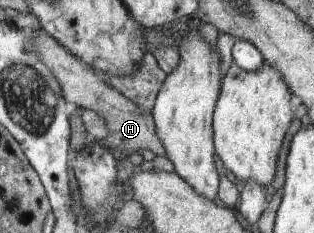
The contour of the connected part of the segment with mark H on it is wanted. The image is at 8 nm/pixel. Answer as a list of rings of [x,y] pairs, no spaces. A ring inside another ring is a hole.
[[[42,30],[40,34],[34,35],[36,50],[43,56],[43,60],[52,68],[56,74],[56,80],[64,90],[64,98],[67,102],[73,102],[76,106],[86,109],[93,109],[99,113],[105,122],[109,133],[105,139],[107,148],[119,156],[128,156],[132,153],[139,153],[145,148],[150,149],[156,155],[167,156],[166,146],[158,134],[153,112],[146,112],[140,108],[134,100],[120,94],[120,90],[112,88],[112,84],[98,76],[97,70],[73,55],[62,43],[59,43],[48,31]]]

